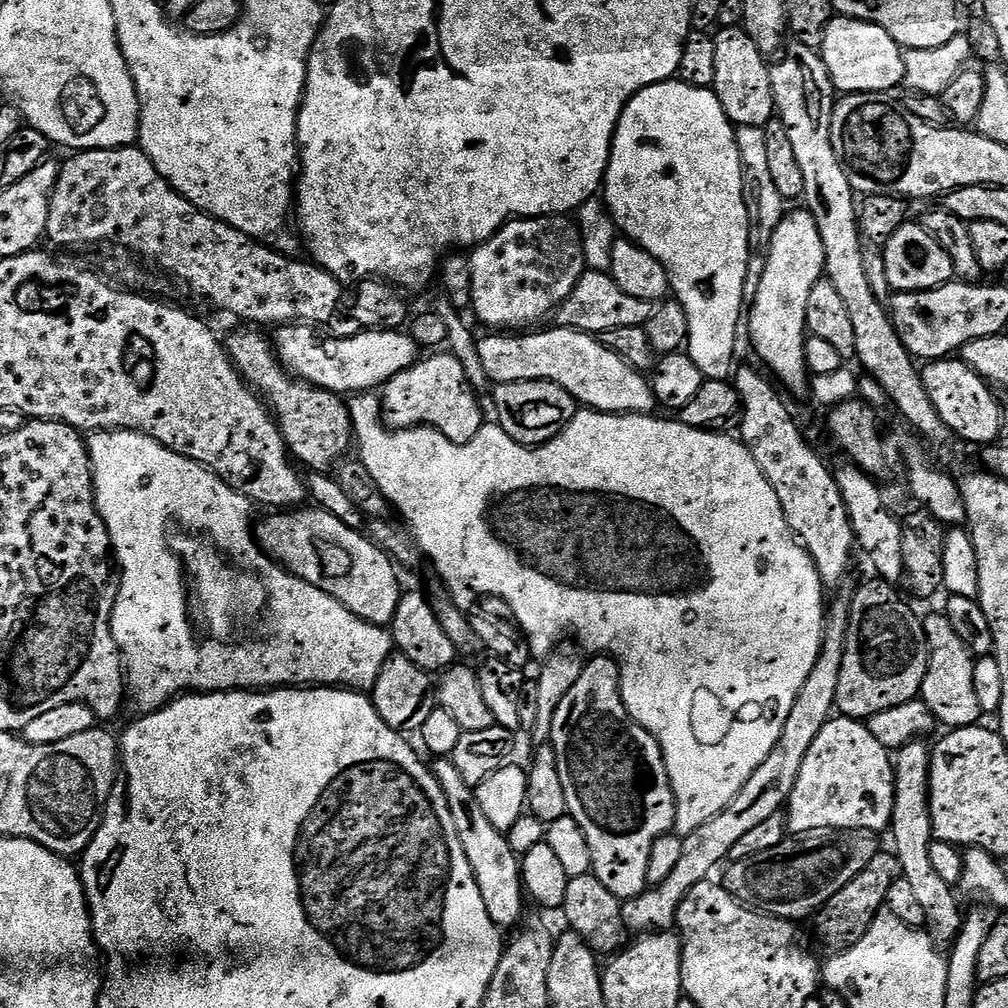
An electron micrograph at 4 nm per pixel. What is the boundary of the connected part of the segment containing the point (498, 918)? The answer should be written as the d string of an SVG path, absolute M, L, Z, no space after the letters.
M440 758L435 763L436 777L446 794L450 814L454 814L458 839L462 841L462 850L466 850L466 862L470 862L470 870L474 870L478 890L482 894L482 902L486 902L486 914L490 914L490 918L501 929L507 930L511 924L519 925L520 915L524 912L524 904L526 905L524 883L520 877L520 857L514 850L510 850L507 835L494 830L482 806L478 806L475 787L464 781L451 759Z

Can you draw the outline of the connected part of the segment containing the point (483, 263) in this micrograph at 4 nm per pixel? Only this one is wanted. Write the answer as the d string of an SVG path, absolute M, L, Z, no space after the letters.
M525 216L513 218L499 228L484 244L477 244L471 249L470 266L473 279L471 311L492 330L524 330L536 326L544 315L555 313L566 298L570 298L570 290L582 278L586 270L582 238L575 219L562 216Z

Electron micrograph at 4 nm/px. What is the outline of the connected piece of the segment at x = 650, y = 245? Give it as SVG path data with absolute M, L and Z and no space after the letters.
M679 78L663 80L655 85L646 86L640 92L635 92L628 99L628 105L620 115L616 129L617 131L612 135L612 153L608 159L608 169L602 185L602 199L608 206L608 213L612 215L617 229L627 239L642 246L642 250L654 254L654 258L658 258L658 262L662 262L668 275L671 295L679 300L680 305L686 310L688 319L686 351L690 358L694 358L694 366L698 366L698 370L702 370L705 380L728 380L734 372L732 359L736 356L736 327L739 324L741 327L742 313L746 308L743 283L746 280L750 257L748 239L750 238L751 224L748 221L746 201L743 198L743 166L736 141L737 129L728 119L726 110L722 110L722 102L718 102L716 93L711 88L690 88L683 84Z

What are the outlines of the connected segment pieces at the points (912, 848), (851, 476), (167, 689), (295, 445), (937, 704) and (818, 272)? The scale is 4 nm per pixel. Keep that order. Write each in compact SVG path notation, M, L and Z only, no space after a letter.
M923 739L909 740L898 749L894 756L894 810L892 811L891 851L895 852L900 863L900 875L915 891L916 900L922 905L922 914L929 929L937 928L947 938L954 938L960 933L962 911L956 901L957 893L953 885L941 878L934 865L930 863L930 846L934 839L932 835L932 815L928 801L928 771L932 754L929 745L924 745Z
M841 459L840 465L835 465L834 475L838 482L838 490L844 499L844 505L850 518L850 526L855 543L868 555L870 563L876 567L875 575L881 580L889 582L903 581L904 563L902 562L902 524L899 519L892 517L884 496L875 479L867 472L853 464L851 460Z
M101 430L91 433L86 443L92 463L96 509L108 528L120 571L120 593L112 611L112 633L126 665L126 688L130 700L136 703L137 713L157 712L181 694L271 690L281 686L343 686L353 690L370 690L376 685L385 657L376 652L356 652L356 640L352 636L340 636L336 640L336 624L332 621L334 604L330 597L310 582L295 576L284 565L276 563L257 544L252 520L253 501L241 492L234 491L223 478L214 475L206 466L162 446L145 432Z
M259 327L242 328L241 332L234 333L226 340L232 364L239 370L245 384L266 398L272 415L276 417L276 425L280 427L282 438L288 443L289 453L305 469L308 467L312 472L327 473L333 465L349 455L348 447L351 449L354 444L349 401L341 393L319 388L292 375L280 363L273 341L269 337L267 340L260 333L263 331Z
M943 614L924 616L924 637L928 643L928 673L924 685L920 688L920 696L933 716L945 729L970 728L981 719L982 713L978 706L978 694L974 694L974 666L976 660L972 652L954 634L954 626Z
M807 210L799 211L785 214L774 230L766 253L765 272L746 312L746 328L748 324L748 336L752 339L757 358L761 360L759 363L785 389L788 387L792 392L807 393L810 373L804 349L808 332L806 302L810 302L810 290L825 275L825 271L822 234L818 234L816 220Z

